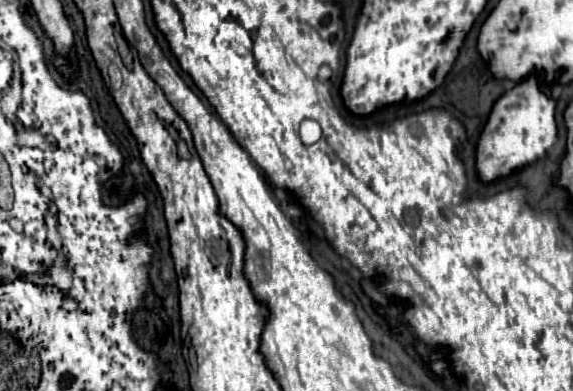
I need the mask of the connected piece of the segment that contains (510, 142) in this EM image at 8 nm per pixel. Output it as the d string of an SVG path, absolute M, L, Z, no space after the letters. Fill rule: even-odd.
M527 75L523 81L519 81L513 89L503 93L497 103L493 105L493 111L489 115L489 121L479 137L477 143L477 171L483 181L495 181L497 177L505 177L513 173L515 169L521 169L539 157L545 155L545 151L557 141L557 121L555 121L555 99L543 93L541 89L541 77Z

